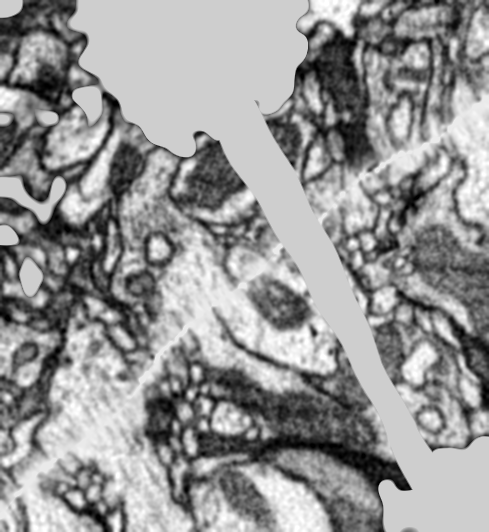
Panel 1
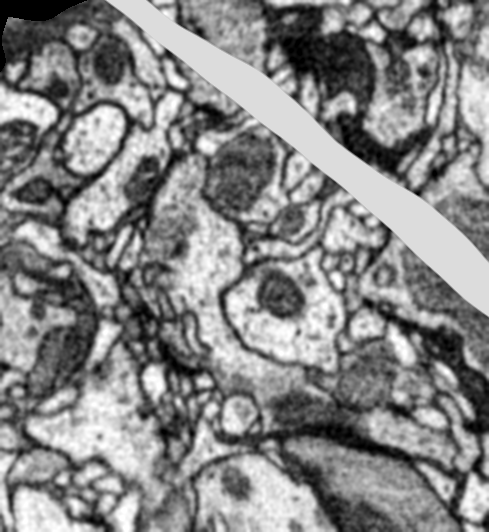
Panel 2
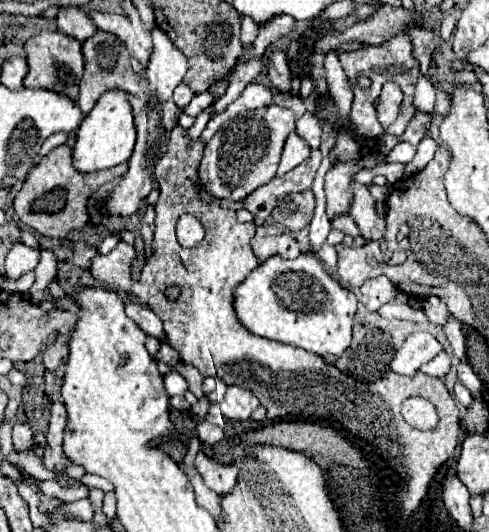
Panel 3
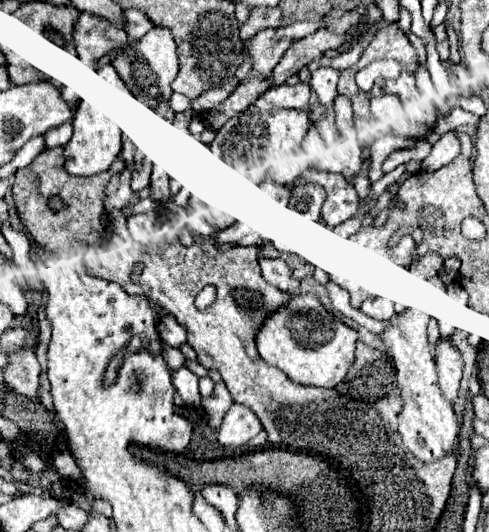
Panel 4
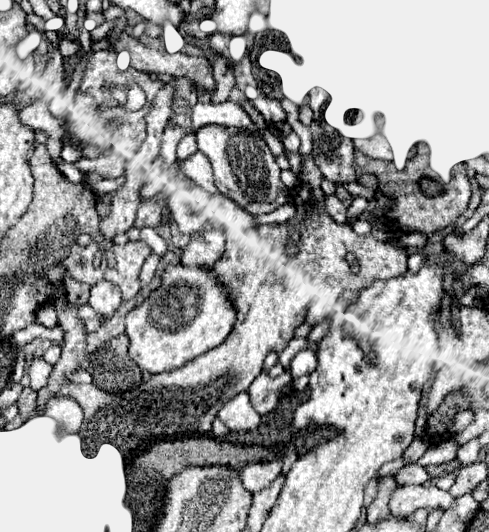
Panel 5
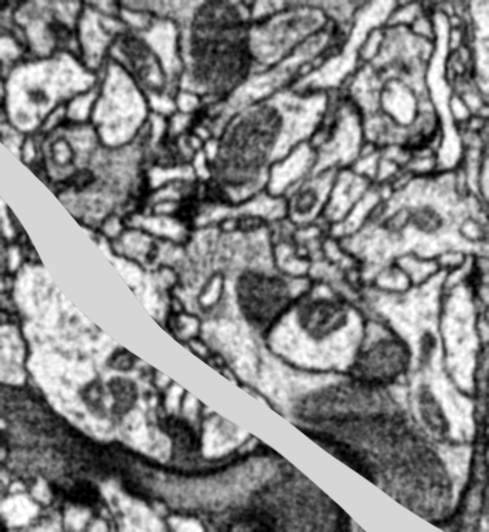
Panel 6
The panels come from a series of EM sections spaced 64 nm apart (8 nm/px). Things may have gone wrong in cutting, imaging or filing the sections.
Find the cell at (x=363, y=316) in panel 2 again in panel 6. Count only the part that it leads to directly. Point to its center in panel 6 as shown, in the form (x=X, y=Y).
(x=396, y=280)

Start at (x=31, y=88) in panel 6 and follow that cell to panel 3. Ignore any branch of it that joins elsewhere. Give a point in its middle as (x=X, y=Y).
(x=2, y=142)

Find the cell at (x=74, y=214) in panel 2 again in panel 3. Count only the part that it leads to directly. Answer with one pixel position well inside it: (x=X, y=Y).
(x=154, y=114)

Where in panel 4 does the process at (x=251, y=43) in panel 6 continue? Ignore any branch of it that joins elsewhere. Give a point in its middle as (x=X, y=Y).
(x=269, y=48)

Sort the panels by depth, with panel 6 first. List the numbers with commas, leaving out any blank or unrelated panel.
6, 4, 5, 3, 1, 2

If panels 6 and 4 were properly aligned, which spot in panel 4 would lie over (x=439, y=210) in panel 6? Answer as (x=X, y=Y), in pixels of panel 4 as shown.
(x=439, y=206)

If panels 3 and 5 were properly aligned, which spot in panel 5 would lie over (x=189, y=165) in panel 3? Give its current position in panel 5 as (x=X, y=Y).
(x=293, y=184)

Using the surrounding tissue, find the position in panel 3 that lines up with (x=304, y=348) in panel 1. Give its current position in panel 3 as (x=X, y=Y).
(x=316, y=327)

